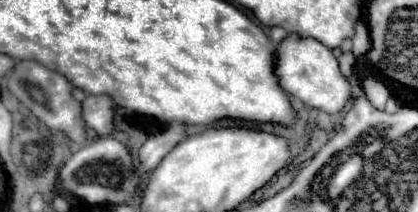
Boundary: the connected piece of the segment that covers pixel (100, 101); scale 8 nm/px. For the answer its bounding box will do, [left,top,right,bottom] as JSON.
[83,96,113,138]

